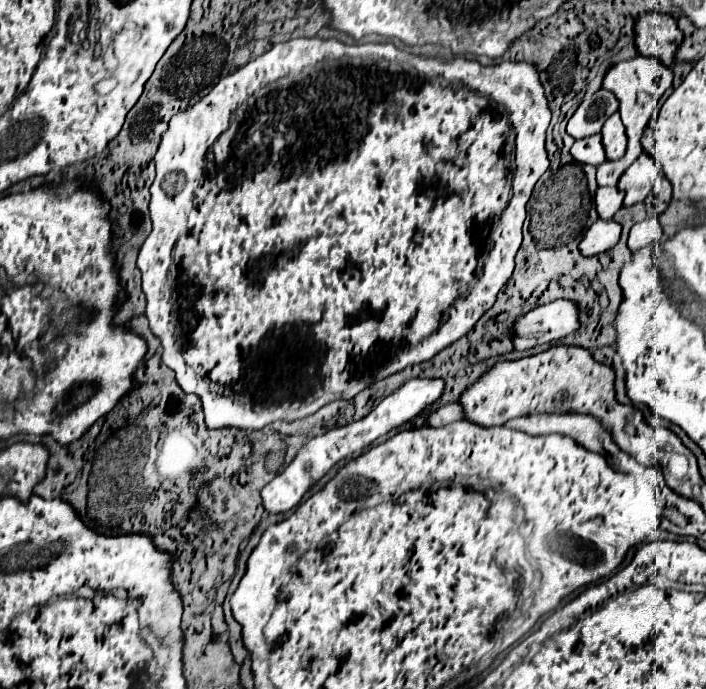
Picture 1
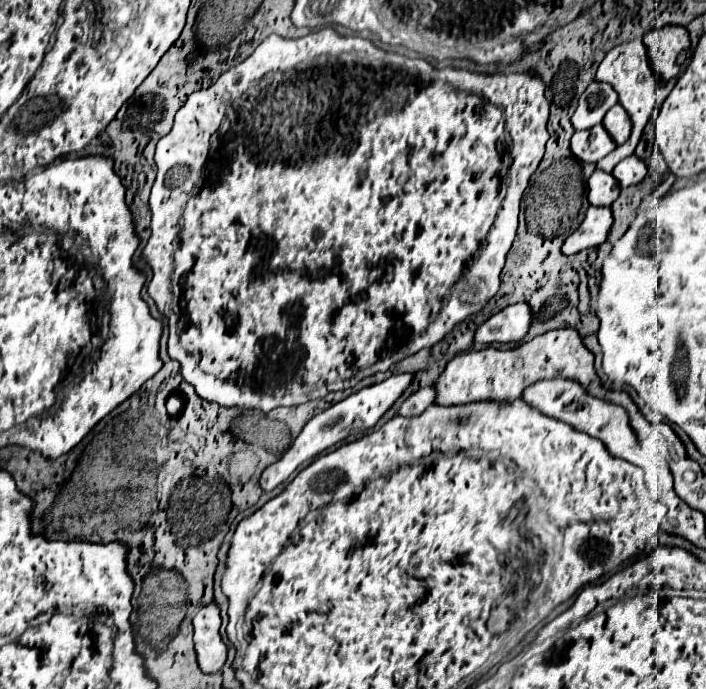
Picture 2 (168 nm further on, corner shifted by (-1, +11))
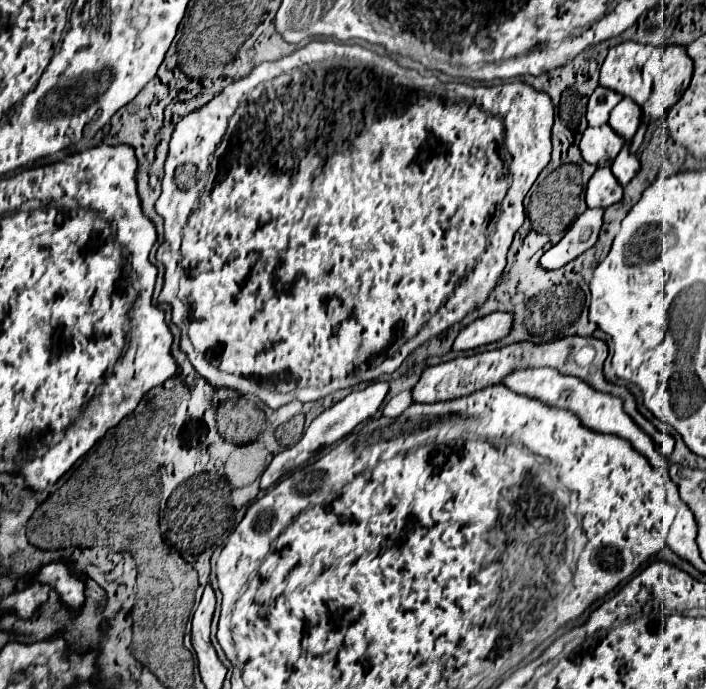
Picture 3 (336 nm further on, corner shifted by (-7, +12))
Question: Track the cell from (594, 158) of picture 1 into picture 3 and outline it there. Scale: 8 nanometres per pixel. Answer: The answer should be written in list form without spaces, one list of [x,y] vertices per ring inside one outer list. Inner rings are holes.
[[[603,124],[599,128],[587,128],[581,138],[581,154],[583,160],[589,164],[597,164],[601,160],[613,160],[619,150],[623,148],[625,140],[613,132],[609,124]]]

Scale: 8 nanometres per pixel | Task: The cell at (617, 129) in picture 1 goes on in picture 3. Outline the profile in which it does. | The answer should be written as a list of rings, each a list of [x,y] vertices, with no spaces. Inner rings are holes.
[[[623,98],[611,112],[609,118],[609,126],[623,136],[625,140],[631,140],[637,132],[641,124],[641,108],[631,100],[631,98]]]

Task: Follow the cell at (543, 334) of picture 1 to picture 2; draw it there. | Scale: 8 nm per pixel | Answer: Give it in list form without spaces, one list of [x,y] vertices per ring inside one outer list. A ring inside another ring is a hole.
[[[515,303],[505,307],[503,311],[489,317],[475,333],[477,345],[489,343],[521,343],[529,333],[533,323],[533,313],[529,303]]]

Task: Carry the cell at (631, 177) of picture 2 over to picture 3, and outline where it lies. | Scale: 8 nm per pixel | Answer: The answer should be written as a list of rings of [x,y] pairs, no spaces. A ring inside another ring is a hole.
[[[627,146],[619,152],[619,156],[617,156],[617,158],[613,160],[613,164],[611,164],[611,172],[613,172],[613,176],[619,180],[621,186],[625,186],[625,184],[635,176],[635,172],[637,172],[639,168],[641,168],[641,166],[639,166],[639,158],[637,158],[635,154],[631,154]]]

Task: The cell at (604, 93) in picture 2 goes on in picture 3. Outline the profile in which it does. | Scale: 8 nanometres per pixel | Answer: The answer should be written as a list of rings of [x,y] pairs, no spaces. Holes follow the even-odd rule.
[[[599,86],[591,98],[589,98],[589,104],[587,104],[587,120],[589,120],[589,126],[601,126],[601,124],[607,124],[609,120],[609,112],[621,102],[621,94],[619,92],[613,92],[613,90],[607,90],[603,86]]]

